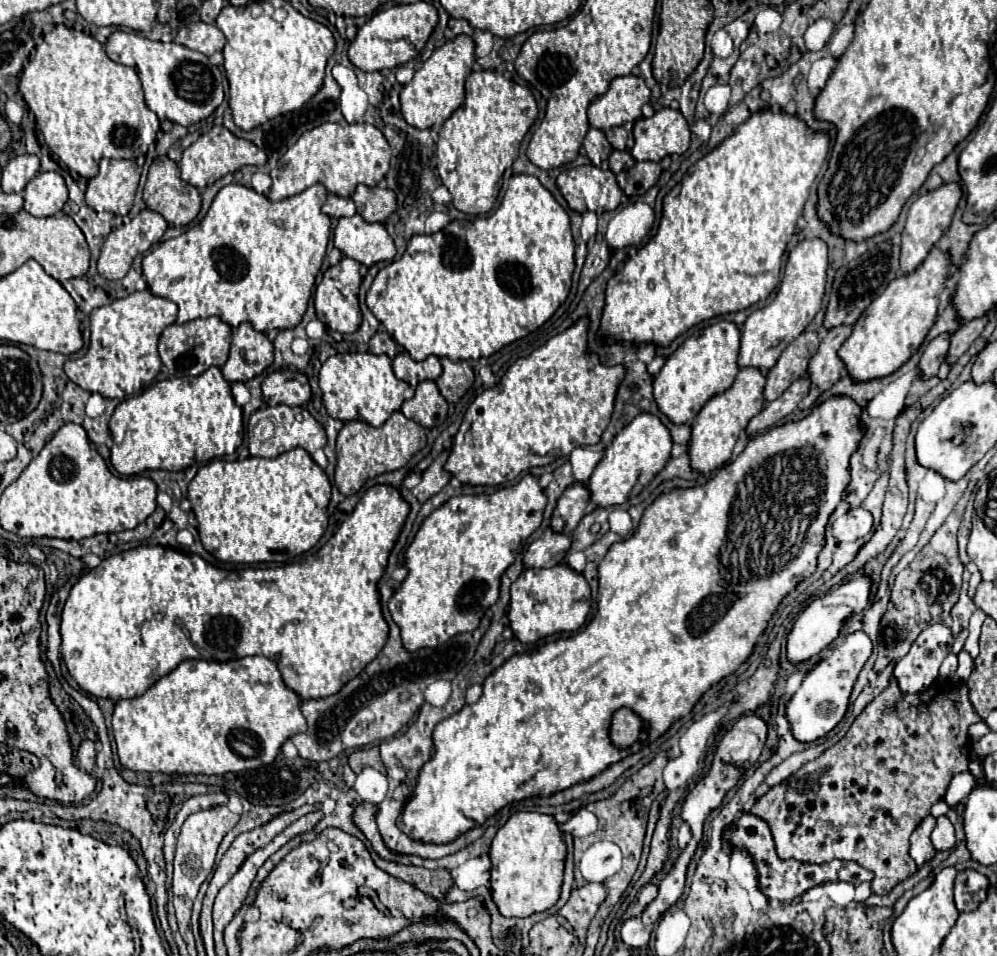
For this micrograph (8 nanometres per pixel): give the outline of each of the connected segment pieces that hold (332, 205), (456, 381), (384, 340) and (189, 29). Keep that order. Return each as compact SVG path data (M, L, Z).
M329 194L327 196L327 202L323 206L323 212L327 216L333 216L333 218L343 218L343 216L353 216L355 214L355 204L351 198L343 198L343 196L335 196L335 194Z
M441 358L443 374L437 378L437 386L447 402L457 402L473 384L473 370L465 360L453 362L449 358Z
M379 330L371 340L369 340L369 352L373 354L387 354L389 358L395 358L403 348L385 332Z
M191 22L183 26L177 36L177 44L183 44L191 50L203 52L205 56L211 56L217 50L223 50L225 46L225 36L215 24L205 24L205 22Z

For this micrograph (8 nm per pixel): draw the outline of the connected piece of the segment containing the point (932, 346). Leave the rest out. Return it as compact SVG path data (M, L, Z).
M941 334L937 338L933 338L923 356L921 356L921 362L919 362L919 368L921 372L925 374L925 378L931 378L937 374L939 366L943 364L943 360L947 358L947 350L949 350L949 342L951 342L951 334Z

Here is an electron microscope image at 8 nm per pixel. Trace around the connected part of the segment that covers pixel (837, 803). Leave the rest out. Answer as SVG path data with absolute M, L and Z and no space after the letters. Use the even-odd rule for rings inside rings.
M891 680L891 688L885 688L879 696L875 696L867 706L865 710L855 718L853 726L849 728L847 736L841 738L837 744L833 744L831 748L827 748L819 758L807 762L805 766L801 766L795 774L791 774L785 782L769 788L769 792L765 792L757 802L755 806L751 808L751 812L763 820L769 822L771 826L771 832L773 832L773 840L775 840L775 846L777 846L777 854L787 860L787 858L797 858L801 862L815 862L815 864L823 864L823 862L829 862L833 858L843 858L843 860L855 860L857 864L869 868L875 872L875 878L871 882L873 886L873 892L875 894L887 894L897 882L903 882L905 878L909 878L911 874L917 872L917 864L913 862L913 858L909 856L909 836L911 832L917 828L917 824L923 820L923 816L929 814L931 806L937 804L939 800L945 798L945 792L947 792L947 786L951 782L951 778L959 772L965 772L967 770L967 764L969 764L969 736L967 736L967 728L975 722L981 722L981 716L977 716L975 708L971 706L969 702L969 690L967 686L957 686L957 684L949 684L949 688L941 682L929 686L925 692L919 692L919 694L903 694L899 684L895 680Z

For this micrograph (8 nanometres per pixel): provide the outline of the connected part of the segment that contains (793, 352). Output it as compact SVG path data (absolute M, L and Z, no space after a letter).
M803 332L799 338L795 338L781 354L777 364L767 374L767 386L765 386L765 402L773 402L779 398L795 380L803 376L809 364L809 344L817 346L817 332Z

